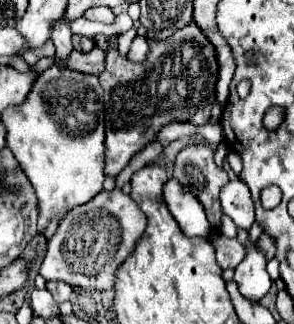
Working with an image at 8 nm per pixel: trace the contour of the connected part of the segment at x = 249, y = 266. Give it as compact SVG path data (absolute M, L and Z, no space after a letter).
M238 229L238 239L240 243L246 245L246 259L236 267L234 281L238 283L238 291L244 299L258 303L270 289L272 279L266 271L266 257L258 253L256 245L248 241L248 233Z

